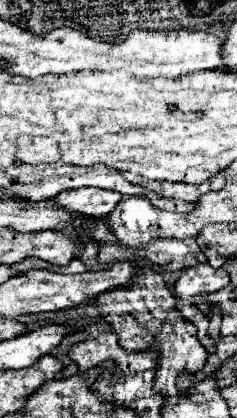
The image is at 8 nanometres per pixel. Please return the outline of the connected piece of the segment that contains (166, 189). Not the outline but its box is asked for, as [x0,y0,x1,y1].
[123,172,217,200]

